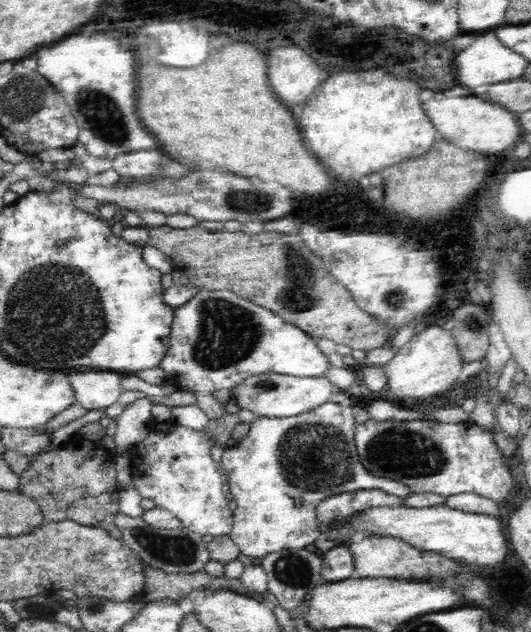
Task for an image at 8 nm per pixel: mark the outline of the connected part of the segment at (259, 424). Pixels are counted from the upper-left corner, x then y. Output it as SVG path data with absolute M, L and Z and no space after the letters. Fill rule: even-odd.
M324 402L294 417L255 416L248 435L222 455L222 468L230 478L230 496L238 503L233 511L233 529L229 535L242 555L263 558L275 551L298 550L313 545L318 539L326 539L327 531L323 531L317 520L316 507L336 495L374 489L402 500L413 495L411 488L404 483L373 474L363 465L354 439L357 424L352 405L348 402Z

